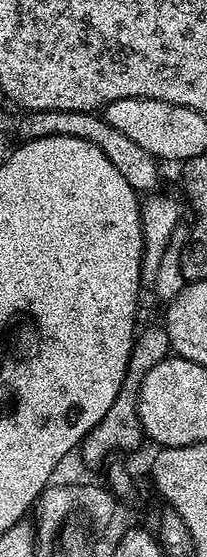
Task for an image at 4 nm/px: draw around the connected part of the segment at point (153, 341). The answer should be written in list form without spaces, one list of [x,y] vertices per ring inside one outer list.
[[[152,325],[139,330],[135,336],[132,355],[129,356],[128,370],[125,371],[124,381],[121,383],[120,392],[116,395],[115,402],[112,403],[104,418],[96,427],[85,436],[79,446],[78,453],[86,463],[96,465],[102,462],[110,453],[114,453],[124,447],[136,447],[144,441],[142,424],[139,421],[138,399],[140,387],[143,385],[144,376],[148,371],[169,356],[171,352],[170,340],[166,331],[161,327]]]

